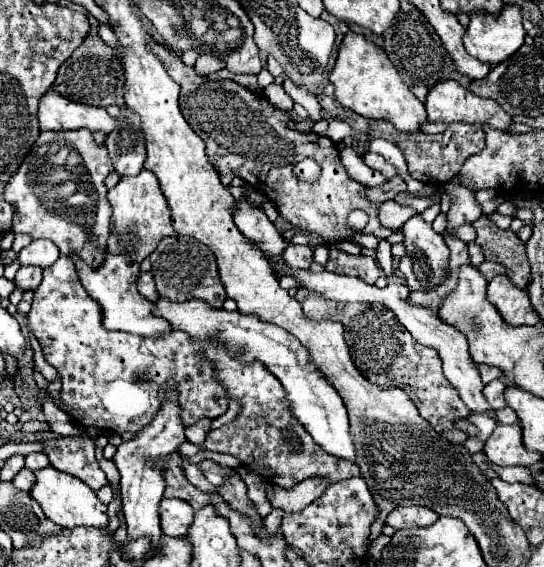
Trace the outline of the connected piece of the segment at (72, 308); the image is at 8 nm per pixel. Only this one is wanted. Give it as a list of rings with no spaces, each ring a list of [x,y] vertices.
[[[61,256],[53,266],[43,270],[43,282],[35,290],[27,322],[29,330],[35,334],[43,348],[45,360],[59,372],[63,380],[63,388],[59,392],[59,408],[81,430],[87,430],[91,426],[109,434],[141,430],[141,426],[147,426],[155,418],[159,406],[165,400],[165,388],[171,384],[179,392],[185,426],[203,416],[217,418],[227,410],[229,400],[221,384],[213,380],[213,366],[209,366],[209,362],[205,362],[203,356],[197,354],[197,342],[191,340],[189,334],[173,330],[171,334],[161,338],[137,338],[135,334],[105,330],[101,326],[101,310],[83,288],[77,276],[77,268],[69,256]]]

